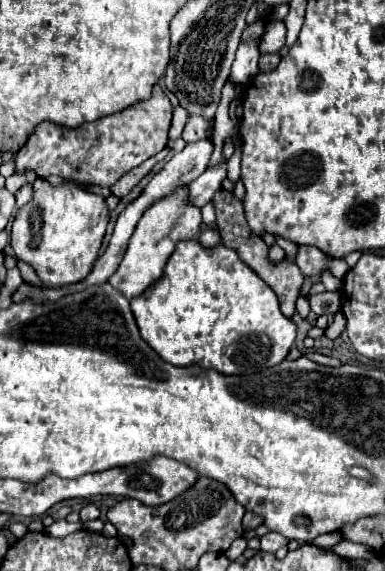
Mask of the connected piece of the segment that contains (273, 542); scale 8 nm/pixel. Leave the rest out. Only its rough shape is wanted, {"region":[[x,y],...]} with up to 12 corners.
{"region":[[270,531],[262,537],[262,551],[276,553],[288,539]]}

